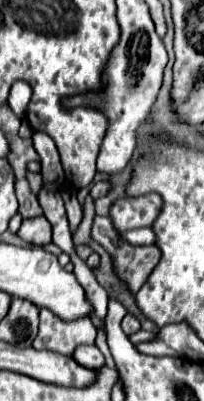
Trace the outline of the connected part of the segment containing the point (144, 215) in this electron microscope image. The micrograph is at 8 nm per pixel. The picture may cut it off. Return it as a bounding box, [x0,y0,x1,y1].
[111,192,163,232]

